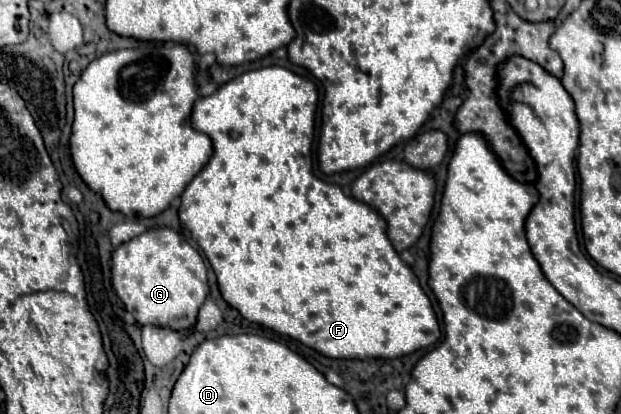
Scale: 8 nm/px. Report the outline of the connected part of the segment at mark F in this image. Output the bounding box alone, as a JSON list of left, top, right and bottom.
[179,67,441,359]

